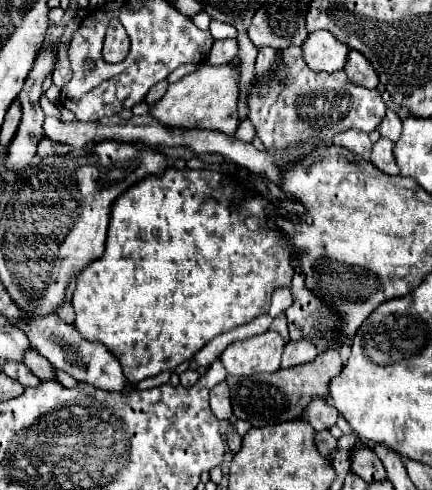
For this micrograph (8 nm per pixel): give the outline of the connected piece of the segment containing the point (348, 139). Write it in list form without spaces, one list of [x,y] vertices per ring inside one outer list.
[[[349,129],[345,133],[339,133],[337,137],[333,137],[335,145],[347,147],[349,151],[357,153],[359,157],[363,157],[365,161],[369,161],[369,153],[371,153],[371,139],[367,133],[361,133],[357,129]]]

